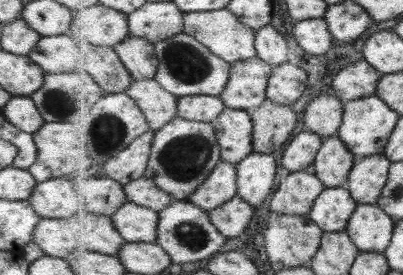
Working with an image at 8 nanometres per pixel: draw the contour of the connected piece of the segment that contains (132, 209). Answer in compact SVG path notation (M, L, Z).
M127 201L111 217L127 242L156 243L158 240L159 214L154 209Z

